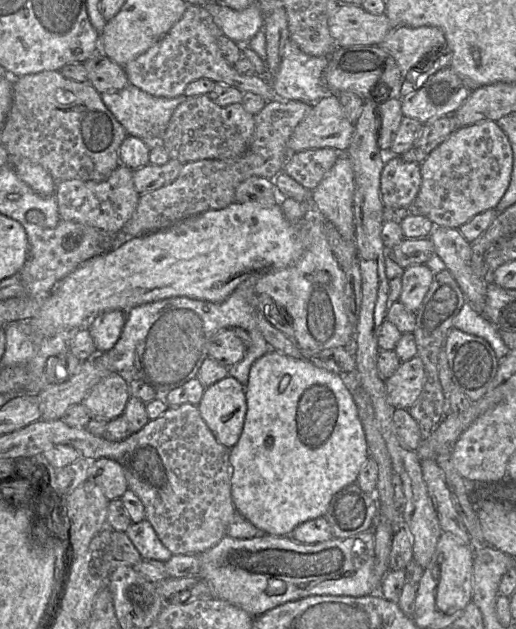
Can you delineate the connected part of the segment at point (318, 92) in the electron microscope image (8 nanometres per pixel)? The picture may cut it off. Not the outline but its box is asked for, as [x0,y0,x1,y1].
[271,40,333,104]

